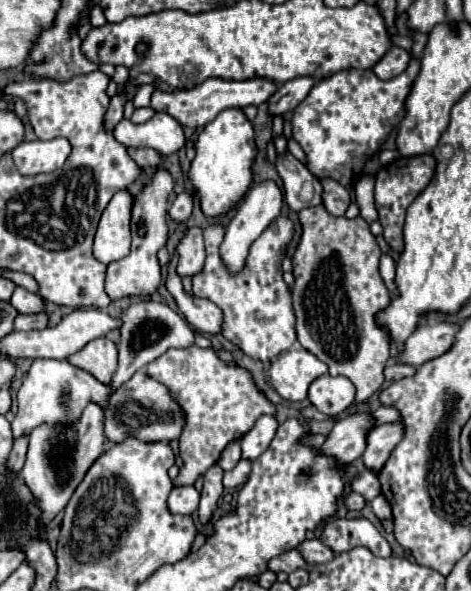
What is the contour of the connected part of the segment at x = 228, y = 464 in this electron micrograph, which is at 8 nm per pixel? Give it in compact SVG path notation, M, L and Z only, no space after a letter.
M233 441L231 445L227 445L227 449L221 453L221 459L219 459L219 467L223 471L229 471L237 465L237 461L241 459L241 441Z

